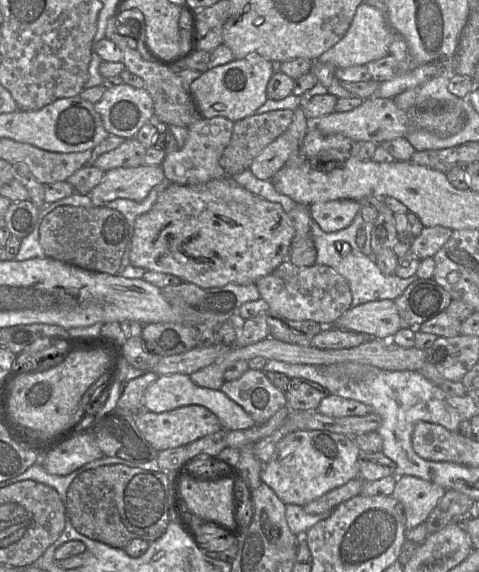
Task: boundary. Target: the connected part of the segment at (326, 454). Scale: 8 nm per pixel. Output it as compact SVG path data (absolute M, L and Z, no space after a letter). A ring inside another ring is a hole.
M296 430L277 443L270 460L263 464L260 478L284 504L303 507L359 477L360 452L352 437L330 431Z

